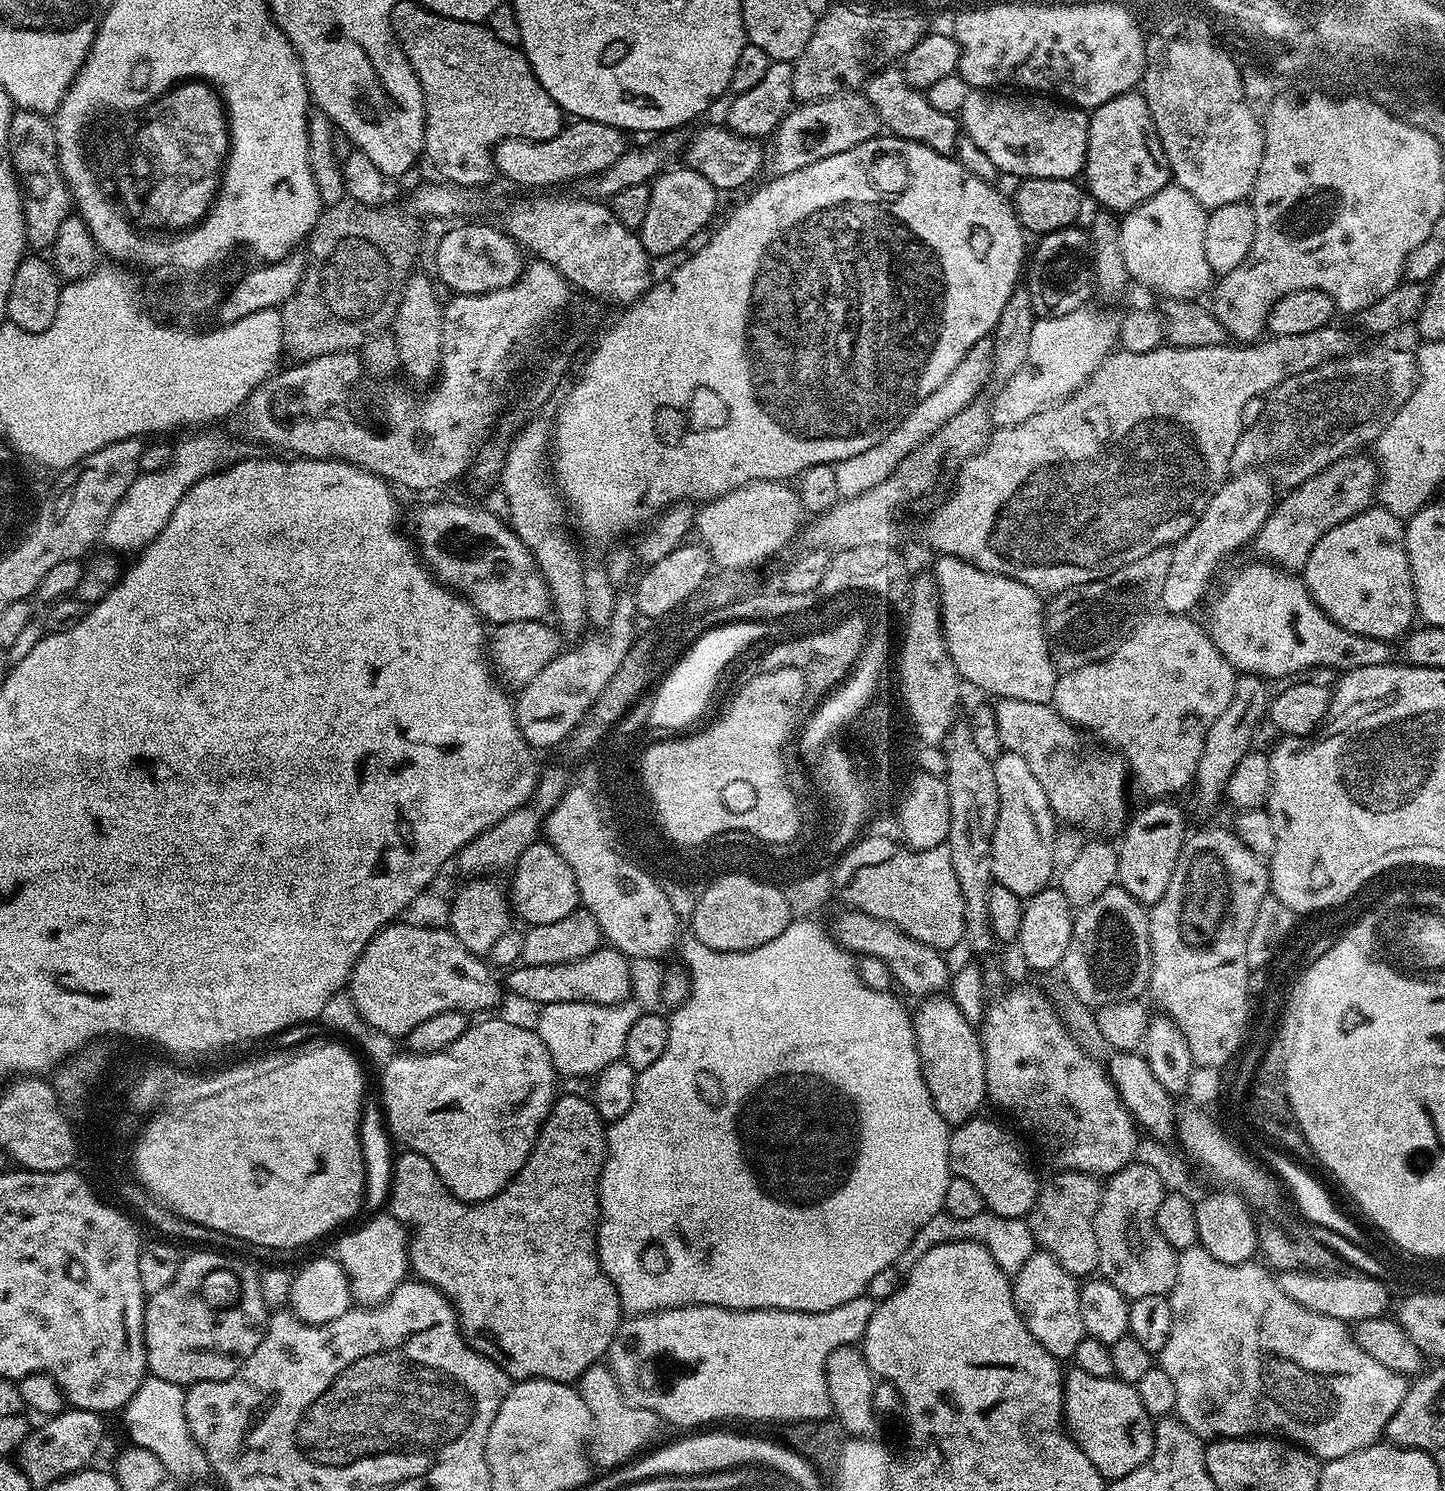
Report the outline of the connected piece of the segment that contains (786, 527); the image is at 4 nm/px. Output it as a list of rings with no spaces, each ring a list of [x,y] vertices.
[[[756,480],[716,500],[707,501],[696,513],[694,528],[697,533],[700,531],[699,543],[707,548],[708,555],[712,557],[712,563],[717,569],[744,568],[786,547],[788,539],[795,534],[796,527],[797,532],[801,527],[800,516],[802,517],[802,509],[795,487],[778,480]]]

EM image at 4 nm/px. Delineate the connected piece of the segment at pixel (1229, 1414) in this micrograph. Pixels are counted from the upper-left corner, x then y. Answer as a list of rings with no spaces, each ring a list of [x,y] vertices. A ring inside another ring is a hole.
[[[1199,1246],[1188,1248],[1177,1255],[1176,1281],[1170,1299],[1172,1301],[1170,1338],[1166,1338],[1166,1346],[1162,1346],[1162,1350],[1158,1353],[1158,1367],[1166,1370],[1170,1382],[1174,1382],[1175,1419],[1181,1420],[1194,1435],[1205,1442],[1221,1438],[1270,1436],[1289,1441],[1312,1453],[1317,1460],[1327,1462],[1334,1458],[1342,1458],[1346,1454],[1354,1454],[1377,1443],[1385,1435],[1390,1418],[1394,1418],[1398,1406],[1402,1406],[1402,1398],[1406,1398],[1409,1381],[1405,1377],[1386,1370],[1386,1366],[1381,1366],[1379,1362],[1374,1362],[1374,1358],[1370,1358],[1370,1354],[1366,1354],[1366,1350],[1358,1346],[1353,1329],[1345,1321],[1323,1316],[1314,1310],[1306,1310],[1306,1306],[1298,1306],[1294,1298],[1282,1294],[1282,1286],[1278,1286],[1276,1276],[1263,1263],[1218,1262],[1218,1258],[1214,1258],[1214,1254],[1210,1254],[1205,1248]]]

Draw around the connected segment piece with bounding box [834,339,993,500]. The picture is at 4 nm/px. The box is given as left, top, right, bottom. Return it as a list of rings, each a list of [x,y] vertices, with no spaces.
[[[991,339],[974,342],[974,346],[966,350],[966,358],[962,358],[962,362],[954,366],[954,374],[950,374],[950,378],[946,378],[946,382],[942,382],[938,390],[926,394],[926,398],[917,400],[907,414],[887,432],[882,442],[874,442],[870,450],[862,450],[862,454],[854,454],[850,458],[838,461],[834,467],[840,497],[849,500],[858,494],[866,494],[866,490],[870,490],[870,486],[878,486],[878,482],[886,482],[886,478],[890,478],[890,474],[896,472],[898,462],[902,462],[906,454],[911,454],[912,451],[918,450],[918,446],[934,438],[934,434],[938,434],[938,430],[942,430],[942,426],[946,426],[946,422],[950,422],[954,414],[966,410],[966,406],[977,403],[979,396],[976,395],[983,390],[984,383],[992,379]]]

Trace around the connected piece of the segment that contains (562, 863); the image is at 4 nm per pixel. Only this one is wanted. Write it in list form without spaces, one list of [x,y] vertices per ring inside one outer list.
[[[547,842],[532,844],[515,862],[510,884],[510,908],[525,920],[525,925],[558,922],[558,918],[566,918],[576,908],[581,907],[578,894],[578,882],[574,878],[574,870]]]

